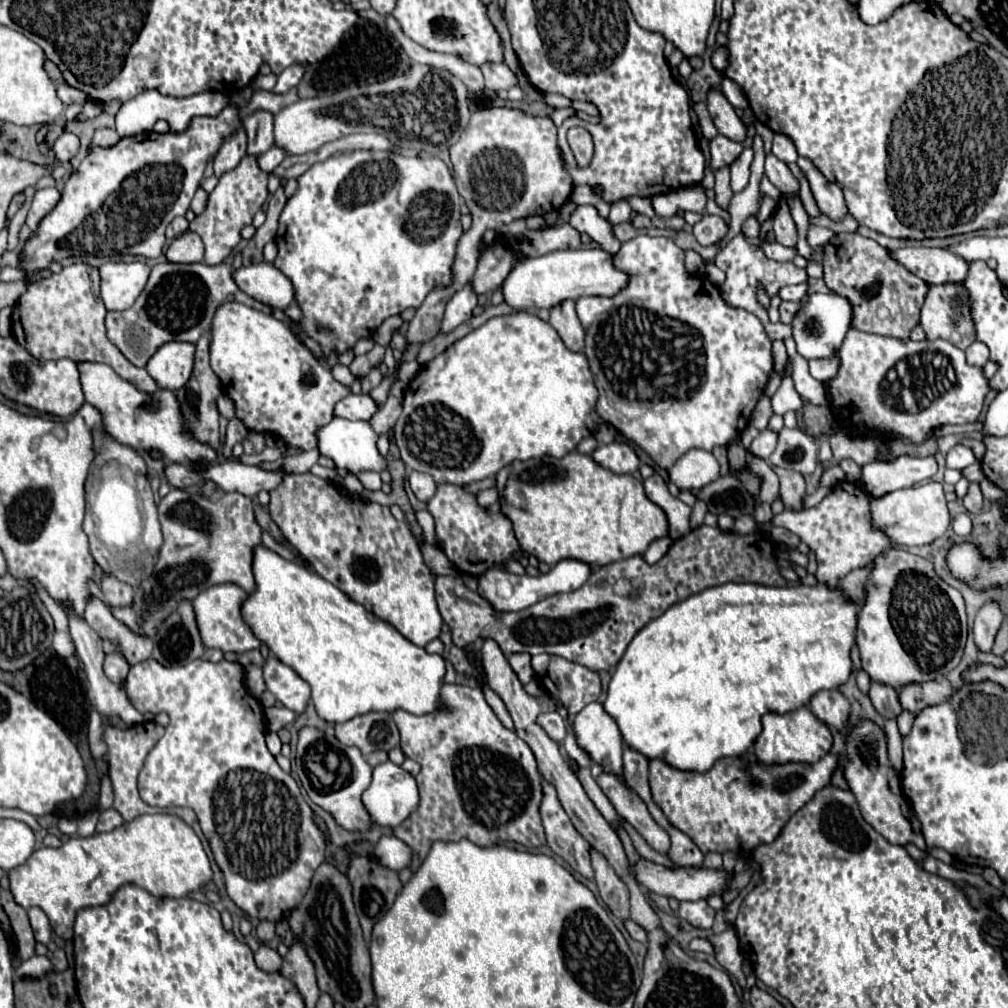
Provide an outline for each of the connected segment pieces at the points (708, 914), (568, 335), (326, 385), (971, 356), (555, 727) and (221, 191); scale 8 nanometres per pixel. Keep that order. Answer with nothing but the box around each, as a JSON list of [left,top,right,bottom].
[[677,903,715,929],[549,301,585,353],[211,303,349,451],[965,341,989,367],[537,713,567,743],[191,155,267,265]]

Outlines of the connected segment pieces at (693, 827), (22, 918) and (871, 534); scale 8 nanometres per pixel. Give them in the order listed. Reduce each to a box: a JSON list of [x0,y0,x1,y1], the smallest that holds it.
[[649,753,839,853],[1,889,35,959],[761,483,889,587]]

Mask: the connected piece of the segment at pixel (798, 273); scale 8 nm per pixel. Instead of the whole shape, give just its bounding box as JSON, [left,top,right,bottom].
[715,235,807,337]

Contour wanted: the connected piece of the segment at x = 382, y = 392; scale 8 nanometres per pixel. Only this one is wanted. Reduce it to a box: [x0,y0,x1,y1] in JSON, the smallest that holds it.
[369,377,395,405]

